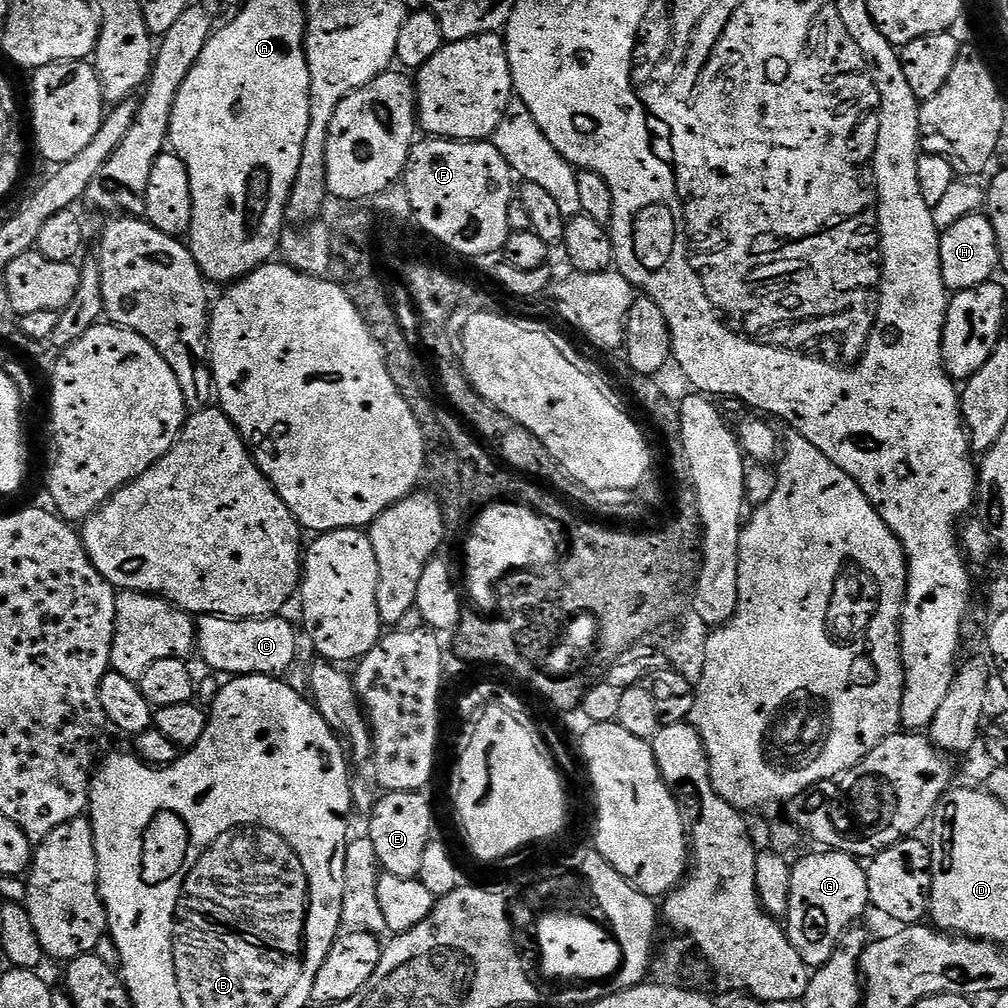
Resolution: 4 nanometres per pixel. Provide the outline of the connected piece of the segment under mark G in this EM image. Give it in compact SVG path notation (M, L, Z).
M816 850L809 856L792 864L790 878L790 906L786 917L786 931L794 950L802 954L802 962L806 962L809 970L820 968L834 954L836 944L844 937L844 933L857 923L856 920L864 911L869 911L868 874L865 865L859 859L845 852Z

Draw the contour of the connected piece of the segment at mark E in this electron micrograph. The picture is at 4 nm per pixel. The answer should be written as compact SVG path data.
M384 792L376 805L371 805L372 813L368 816L366 836L374 844L377 862L384 872L398 878L419 877L422 870L422 853L429 840L433 839L432 804L419 792Z

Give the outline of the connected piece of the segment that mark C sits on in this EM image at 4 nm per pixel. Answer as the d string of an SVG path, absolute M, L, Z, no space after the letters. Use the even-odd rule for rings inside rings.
M283 615L262 620L227 620L224 616L200 616L196 624L198 656L213 673L229 672L229 677L283 677L296 660L296 628Z

